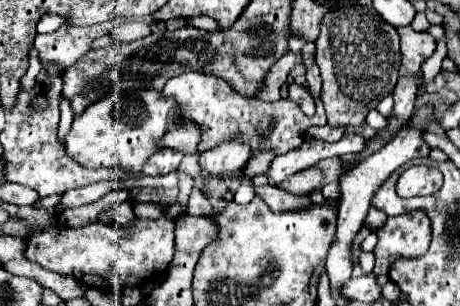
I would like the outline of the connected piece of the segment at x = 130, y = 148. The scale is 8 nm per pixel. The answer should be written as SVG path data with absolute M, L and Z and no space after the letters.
M135 90L131 92L135 98L127 94L115 96L107 94L95 104L89 104L83 114L75 116L71 130L67 134L67 154L85 168L123 168L133 176L141 174L147 156L151 156L159 148L173 148L185 155L196 154L201 133L197 124L183 120L179 116L179 108L175 108L175 100L167 100L157 90Z

